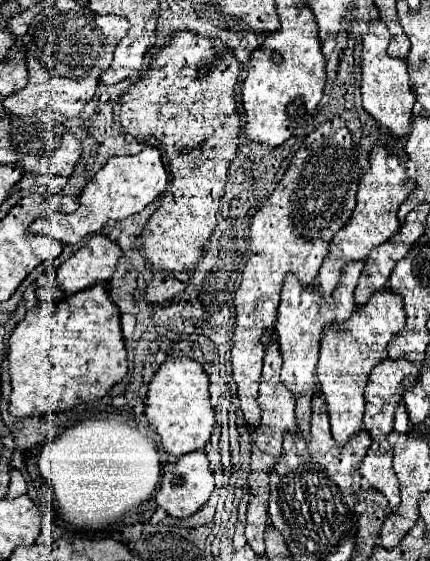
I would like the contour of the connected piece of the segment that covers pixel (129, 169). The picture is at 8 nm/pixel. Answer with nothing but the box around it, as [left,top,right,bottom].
[30,148,168,244]

